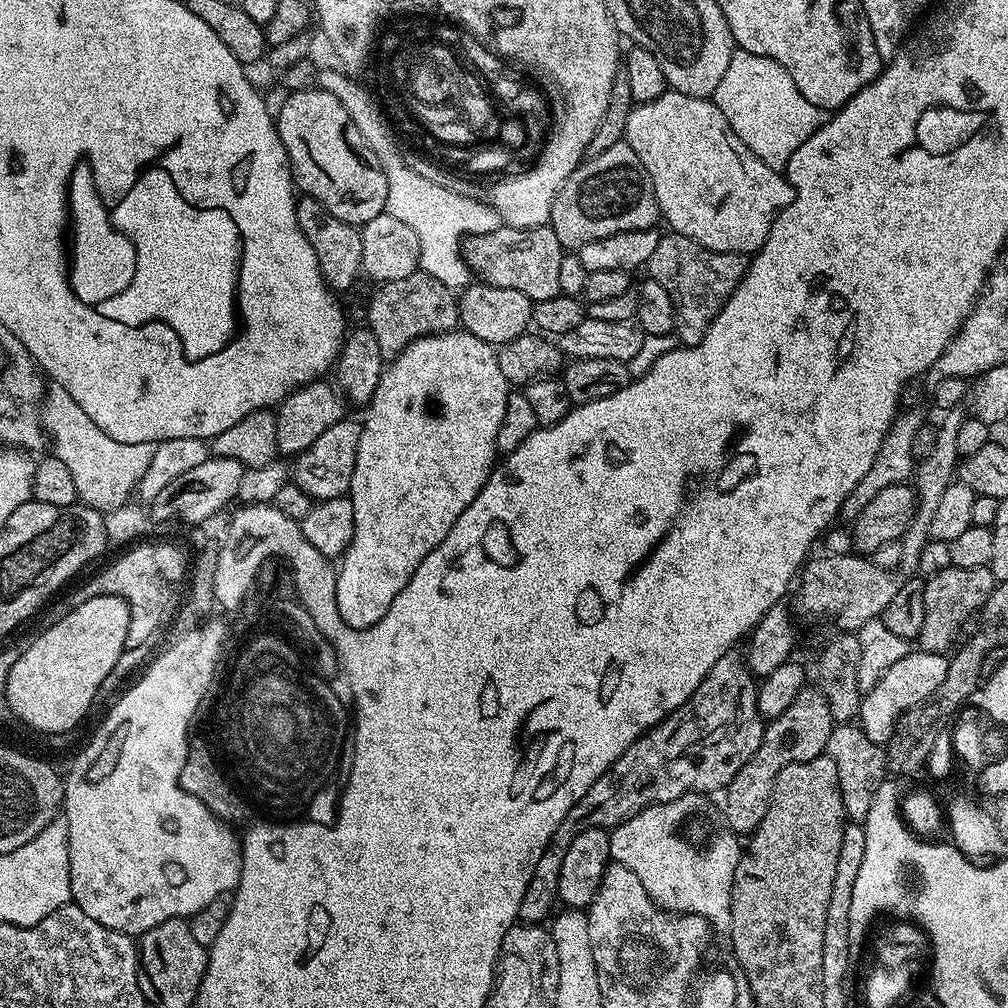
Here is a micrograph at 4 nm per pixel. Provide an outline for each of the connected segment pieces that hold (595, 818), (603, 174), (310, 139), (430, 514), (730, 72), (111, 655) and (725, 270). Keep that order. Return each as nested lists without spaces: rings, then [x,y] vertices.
[[[733,650],[722,654],[722,658],[718,658],[718,662],[714,662],[710,674],[706,674],[706,678],[702,678],[698,690],[694,690],[694,694],[685,704],[678,706],[678,710],[674,710],[665,720],[655,724],[644,735],[639,736],[605,770],[602,778],[598,778],[598,782],[594,782],[594,786],[590,786],[590,790],[586,790],[586,794],[582,794],[582,798],[573,806],[570,814],[566,814],[566,818],[562,818],[562,826],[558,826],[558,830],[554,830],[554,838],[549,842],[542,858],[538,858],[538,866],[534,866],[530,886],[526,886],[526,894],[522,898],[519,923],[543,925],[553,915],[558,904],[558,878],[560,877],[562,858],[566,858],[566,854],[570,850],[574,838],[578,838],[578,834],[582,834],[588,828],[614,829],[619,824],[625,824],[630,818],[634,818],[634,814],[638,814],[643,808],[654,804],[671,804],[679,796],[692,793],[701,794],[700,792],[718,791],[719,793],[727,788],[728,783],[738,773],[738,770],[741,770],[742,766],[746,766],[746,762],[750,762],[754,750],[758,750],[764,737],[766,721],[760,715],[756,705],[757,677],[748,671],[747,663],[742,659],[741,653],[740,656],[738,653],[739,651]]]
[[[621,142],[602,151],[597,157],[585,159],[574,174],[570,174],[567,182],[560,187],[560,193],[552,203],[550,227],[558,234],[558,242],[565,250],[578,250],[586,246],[586,242],[594,242],[594,238],[610,238],[610,234],[622,234],[626,230],[642,230],[651,228],[661,219],[660,207],[654,194],[652,178],[642,166],[638,154],[627,142]]]
[[[313,86],[300,91],[289,91],[280,112],[275,113],[276,129],[282,138],[282,146],[286,146],[288,161],[292,167],[292,178],[295,187],[305,196],[313,196],[334,218],[342,218],[342,222],[363,226],[370,218],[378,218],[378,214],[386,211],[388,206],[388,187],[386,174],[366,138],[358,134],[358,126],[350,122],[350,114],[346,114],[346,106],[334,98],[324,88]]]
[[[463,330],[434,333],[432,336],[422,336],[409,342],[409,345],[398,354],[396,360],[391,361],[385,367],[382,378],[378,382],[378,390],[374,390],[372,400],[366,405],[368,417],[363,417],[360,429],[360,441],[358,442],[358,462],[354,462],[354,478],[350,489],[350,499],[354,510],[354,534],[352,541],[339,561],[340,568],[336,572],[336,605],[340,611],[340,617],[352,628],[369,628],[374,626],[390,610],[390,602],[402,594],[406,582],[422,566],[422,558],[430,554],[450,534],[450,526],[462,518],[462,510],[474,502],[474,498],[482,490],[482,486],[488,480],[494,465],[498,460],[496,439],[498,438],[498,426],[502,426],[502,414],[506,414],[506,402],[510,395],[508,379],[502,374],[496,357],[497,349],[491,344],[482,342],[482,338],[474,338],[474,334]]]
[[[739,50],[733,51],[730,66],[726,66],[722,82],[718,82],[714,102],[726,122],[730,122],[730,130],[766,166],[777,170],[787,169],[790,154],[817,132],[826,119],[825,109],[814,106],[810,98],[802,98],[798,86],[794,86],[794,78],[786,74],[781,64],[769,56]]]
[[[99,596],[72,606],[57,624],[36,636],[21,651],[6,682],[8,711],[43,734],[76,730],[88,711],[93,711],[99,686],[129,647],[132,611],[117,596]]]
[[[671,230],[661,235],[654,254],[650,254],[646,272],[650,279],[665,288],[666,294],[670,294],[670,302],[674,302],[681,345],[691,346],[702,342],[705,330],[734,294],[747,274],[748,266],[749,261],[739,252],[710,250],[694,242],[694,238],[686,238]]]

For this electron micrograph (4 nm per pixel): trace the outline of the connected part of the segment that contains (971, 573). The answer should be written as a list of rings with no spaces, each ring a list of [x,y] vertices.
[[[950,567],[927,577],[924,580],[924,597],[922,598],[922,606],[926,606],[926,614],[922,617],[922,630],[918,641],[919,651],[951,653],[957,643],[956,635],[959,634],[960,627],[975,612],[977,615],[983,609],[984,603],[990,598],[990,594],[995,590],[997,583],[991,567]]]

